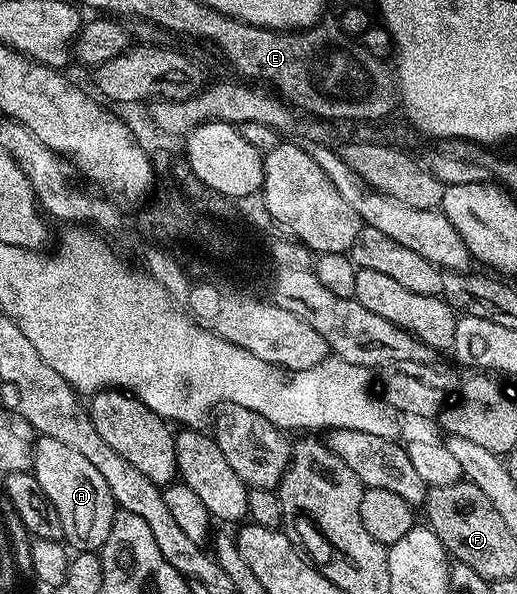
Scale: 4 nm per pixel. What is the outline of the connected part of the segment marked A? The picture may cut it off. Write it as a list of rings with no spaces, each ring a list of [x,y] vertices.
[[[41,437],[36,440],[33,449],[31,473],[39,485],[43,485],[43,493],[47,493],[51,505],[55,505],[55,513],[59,513],[59,521],[63,521],[64,542],[77,553],[100,552],[111,533],[119,508],[99,469],[95,469],[83,453],[75,453],[75,449],[63,445],[63,441]]]

